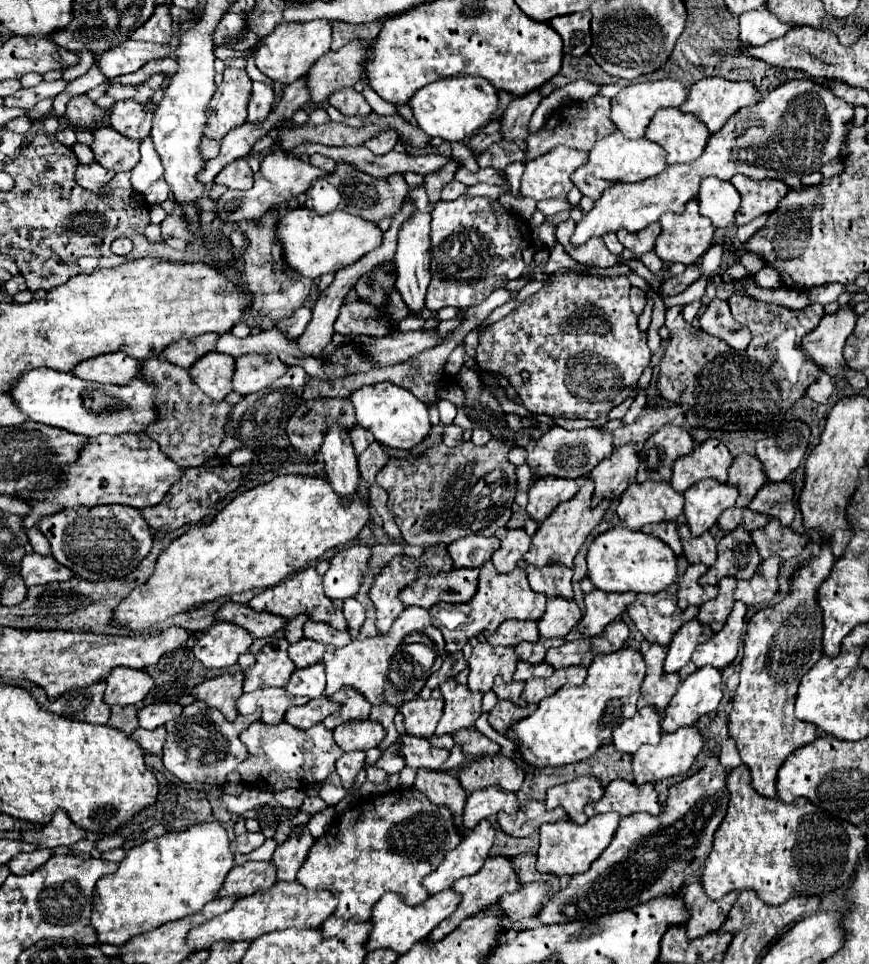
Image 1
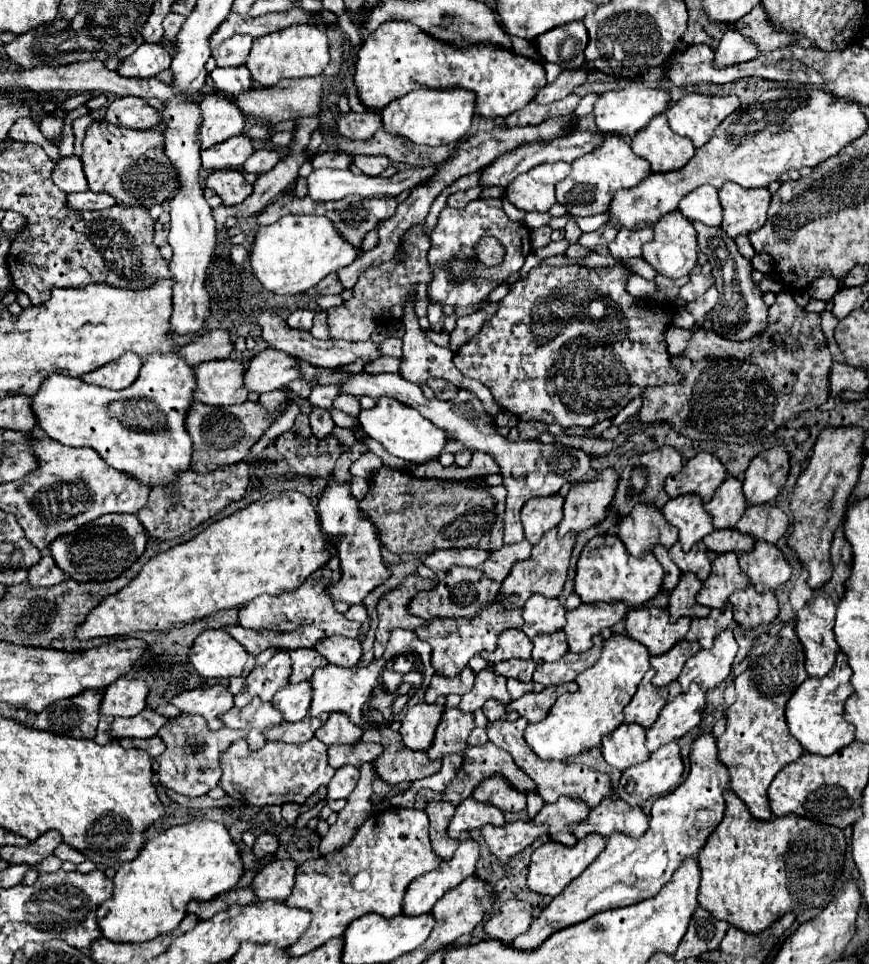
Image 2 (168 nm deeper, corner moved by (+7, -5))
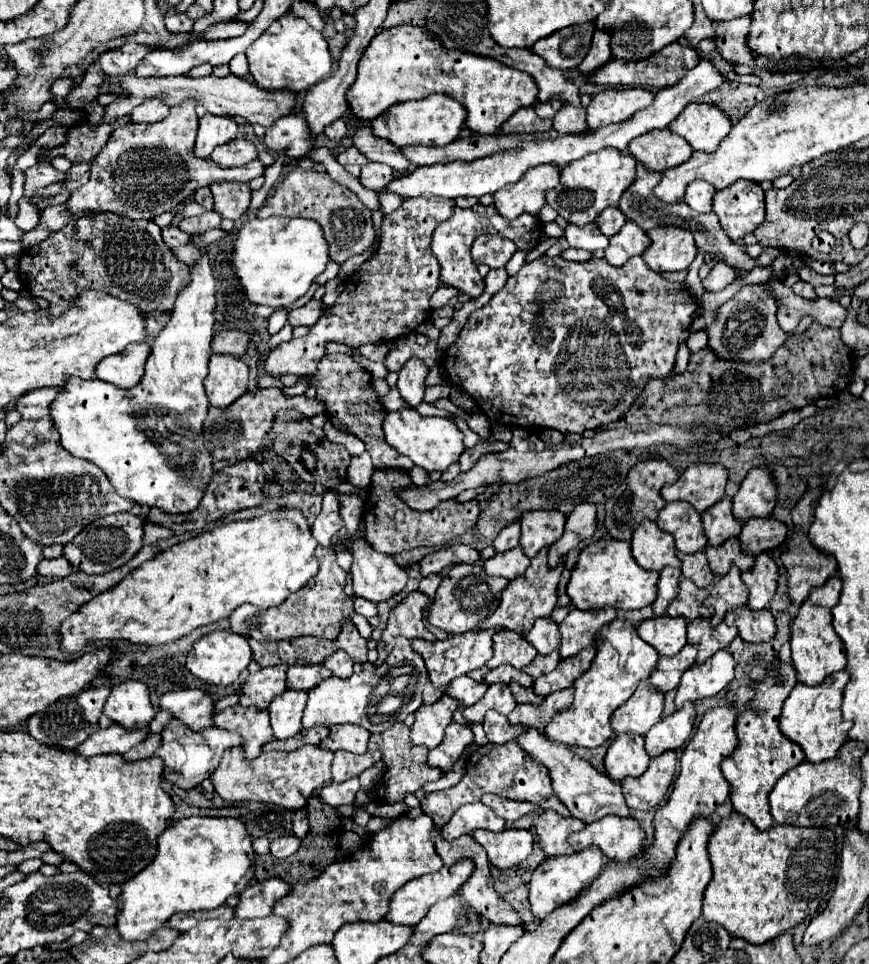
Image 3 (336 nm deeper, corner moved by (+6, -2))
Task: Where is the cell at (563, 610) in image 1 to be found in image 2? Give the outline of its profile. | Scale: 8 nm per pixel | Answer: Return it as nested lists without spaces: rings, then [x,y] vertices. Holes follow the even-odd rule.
[[[554,631],[554,635],[538,635],[538,639],[532,639],[534,649],[532,649],[532,659],[534,661],[558,661],[566,651],[566,633],[564,631]]]

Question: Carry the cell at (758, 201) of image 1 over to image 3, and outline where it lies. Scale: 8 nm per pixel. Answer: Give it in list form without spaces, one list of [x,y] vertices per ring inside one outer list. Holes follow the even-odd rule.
[[[737,180],[731,186],[715,192],[713,212],[731,240],[741,240],[761,226],[765,218],[765,192],[759,184]]]

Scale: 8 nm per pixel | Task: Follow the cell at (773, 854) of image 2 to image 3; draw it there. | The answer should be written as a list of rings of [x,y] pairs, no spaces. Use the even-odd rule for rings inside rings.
[[[737,812],[717,824],[717,830],[709,840],[709,858],[713,864],[713,880],[705,890],[703,918],[721,924],[733,938],[743,938],[751,944],[765,944],[795,928],[807,916],[817,914],[817,908],[829,894],[833,870],[837,870],[835,836],[831,830],[773,826],[761,832],[751,824],[751,820]]]

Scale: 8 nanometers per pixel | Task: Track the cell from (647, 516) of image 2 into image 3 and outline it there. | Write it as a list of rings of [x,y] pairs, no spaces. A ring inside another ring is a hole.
[[[643,520],[633,532],[631,548],[637,564],[645,570],[661,572],[665,566],[681,568],[671,534],[659,530],[651,520]]]

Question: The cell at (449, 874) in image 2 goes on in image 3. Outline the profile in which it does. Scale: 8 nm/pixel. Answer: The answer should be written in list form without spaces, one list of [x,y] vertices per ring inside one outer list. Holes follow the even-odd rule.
[[[459,860],[457,864],[453,864],[451,868],[443,866],[439,872],[433,872],[431,876],[419,876],[415,880],[409,880],[403,888],[399,888],[399,892],[395,892],[393,900],[391,900],[391,908],[387,912],[387,922],[395,922],[395,924],[405,924],[405,926],[415,926],[419,924],[419,920],[429,912],[429,908],[437,902],[437,900],[445,900],[449,896],[453,896],[459,886],[471,876],[473,872],[473,862],[471,860]]]

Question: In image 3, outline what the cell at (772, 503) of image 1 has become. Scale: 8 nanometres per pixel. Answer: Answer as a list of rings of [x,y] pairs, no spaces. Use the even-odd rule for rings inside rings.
[[[773,516],[749,520],[739,534],[743,554],[749,556],[757,556],[759,552],[771,552],[777,546],[781,546],[785,538],[787,538],[785,524],[775,520]]]

